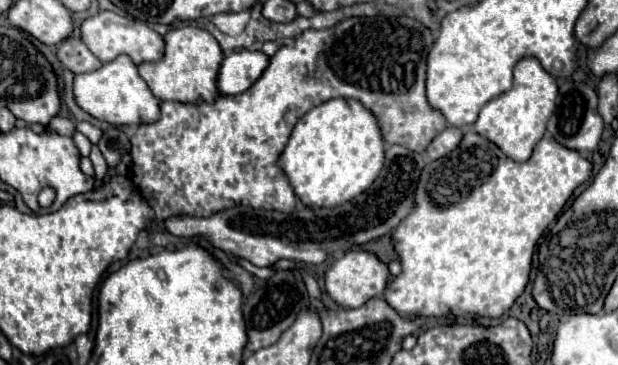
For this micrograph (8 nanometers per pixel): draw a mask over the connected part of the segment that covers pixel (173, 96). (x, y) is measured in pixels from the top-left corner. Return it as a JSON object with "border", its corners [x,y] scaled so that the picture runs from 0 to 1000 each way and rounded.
{"border":[[[298,71],[275,82],[269,99],[269,148],[256,170],[227,175],[227,208],[243,236],[246,258],[256,274],[278,274],[294,285],[320,285],[320,279],[346,279],[353,268],[353,192],[362,164],[359,132],[353,110],[330,77]]]}

